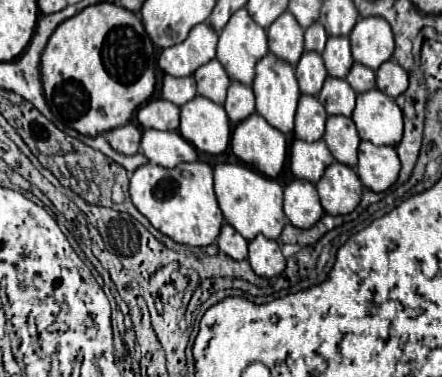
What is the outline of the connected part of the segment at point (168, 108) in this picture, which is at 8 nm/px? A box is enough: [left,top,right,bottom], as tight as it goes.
[138,100,180,130]

